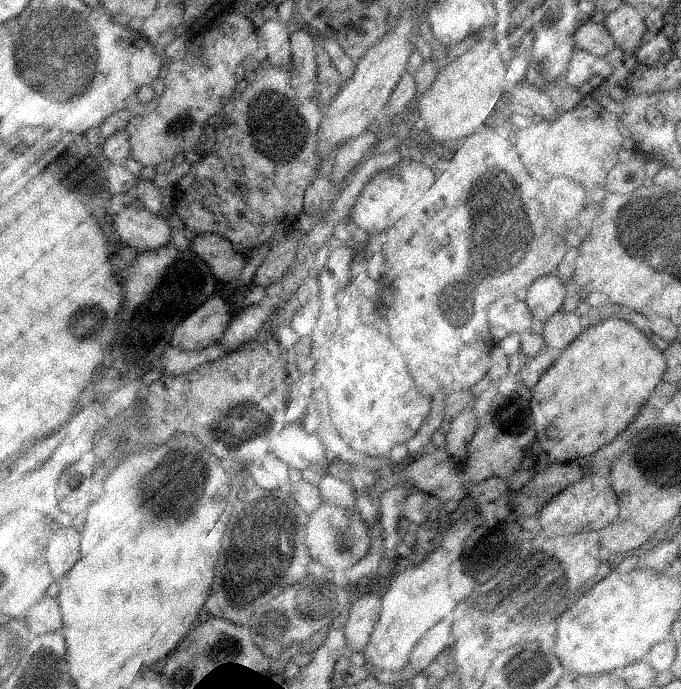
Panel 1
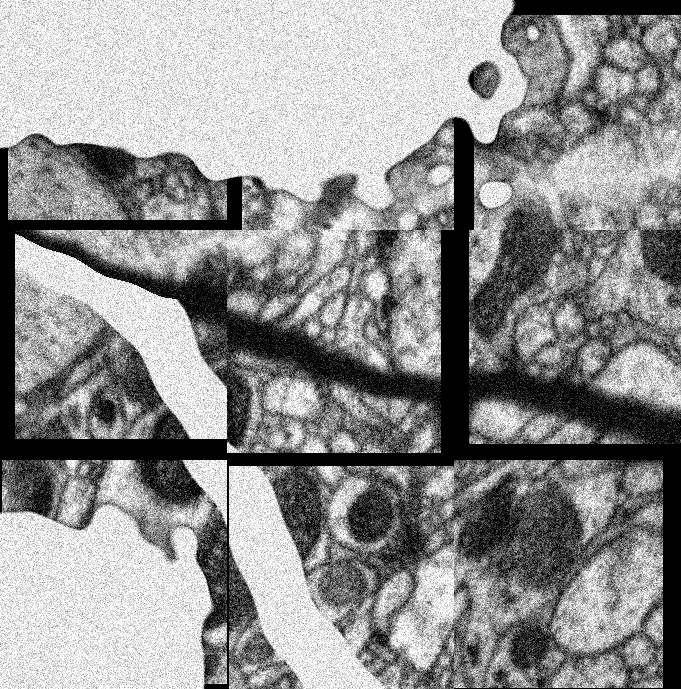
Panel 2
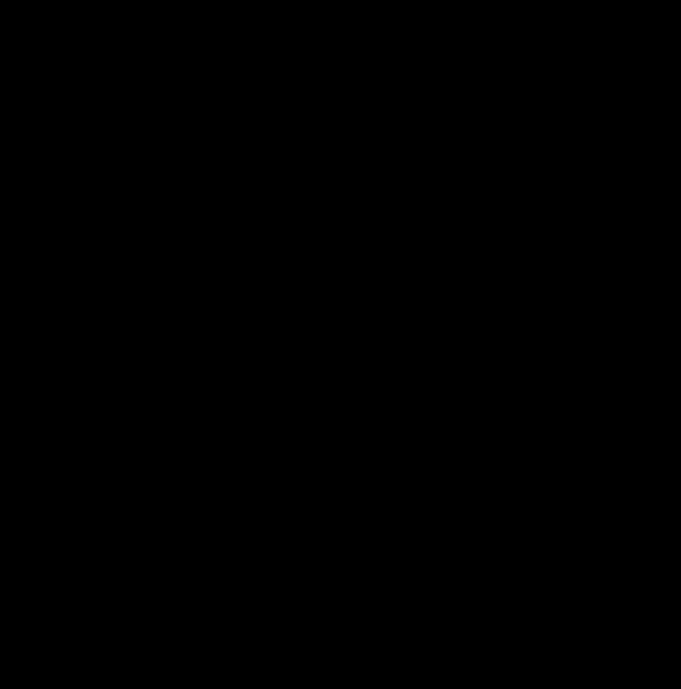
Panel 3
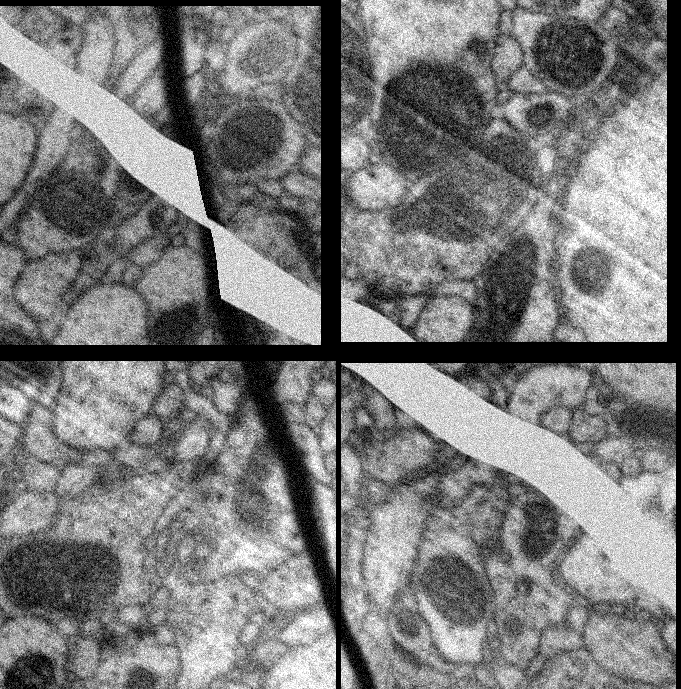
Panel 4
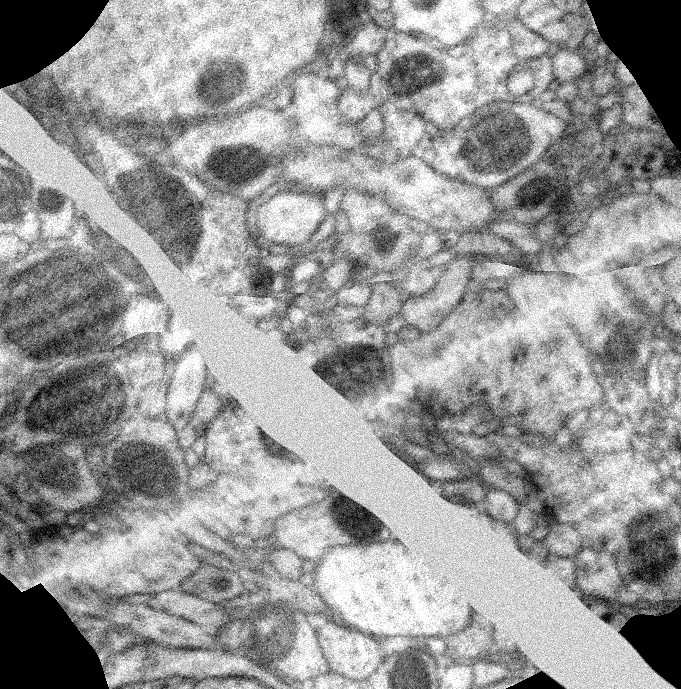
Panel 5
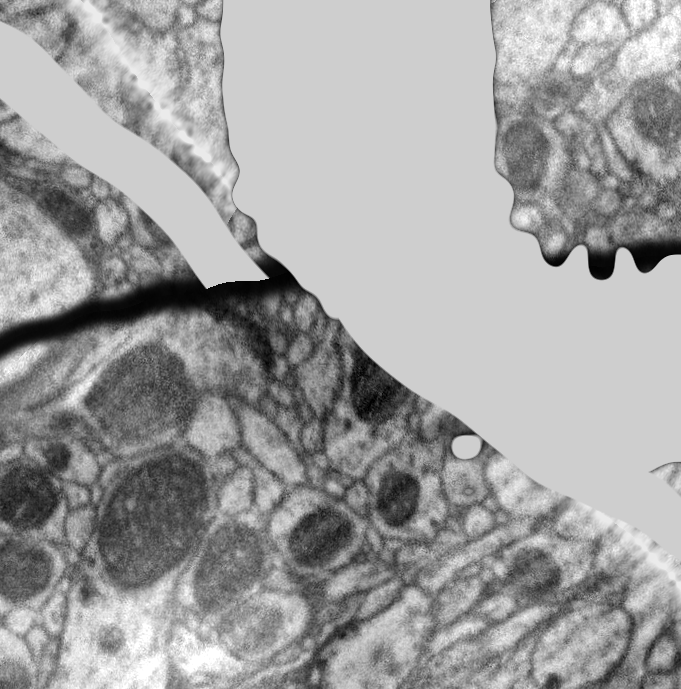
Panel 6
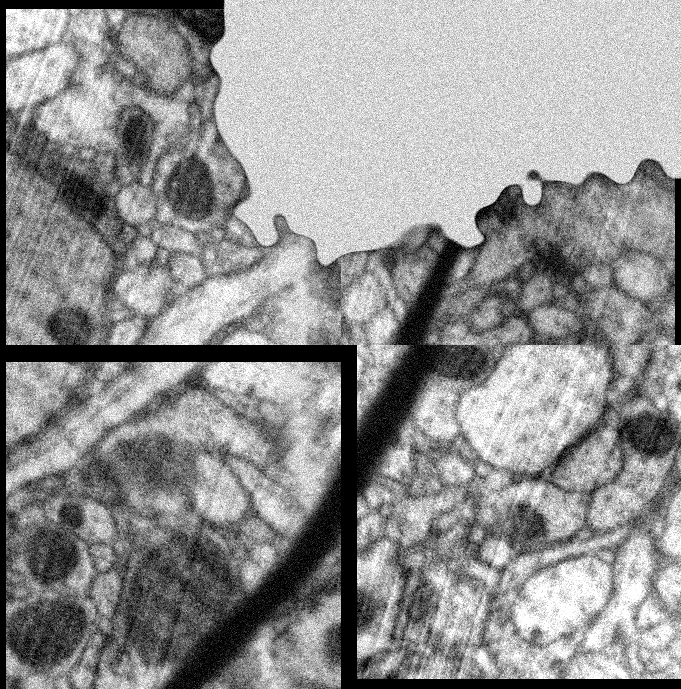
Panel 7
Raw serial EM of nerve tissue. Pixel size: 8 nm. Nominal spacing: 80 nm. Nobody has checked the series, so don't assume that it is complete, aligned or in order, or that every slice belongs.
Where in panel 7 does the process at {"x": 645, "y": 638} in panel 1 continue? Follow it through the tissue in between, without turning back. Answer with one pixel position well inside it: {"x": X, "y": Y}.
{"x": 567, "y": 596}

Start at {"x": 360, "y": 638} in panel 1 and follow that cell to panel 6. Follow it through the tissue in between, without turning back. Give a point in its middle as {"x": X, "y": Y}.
{"x": 377, "y": 599}

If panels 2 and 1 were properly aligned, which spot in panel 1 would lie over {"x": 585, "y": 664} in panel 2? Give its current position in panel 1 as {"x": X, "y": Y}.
{"x": 587, "y": 685}

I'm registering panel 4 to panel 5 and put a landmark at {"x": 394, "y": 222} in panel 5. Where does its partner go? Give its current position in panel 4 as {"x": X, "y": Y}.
{"x": 385, "y": 472}

